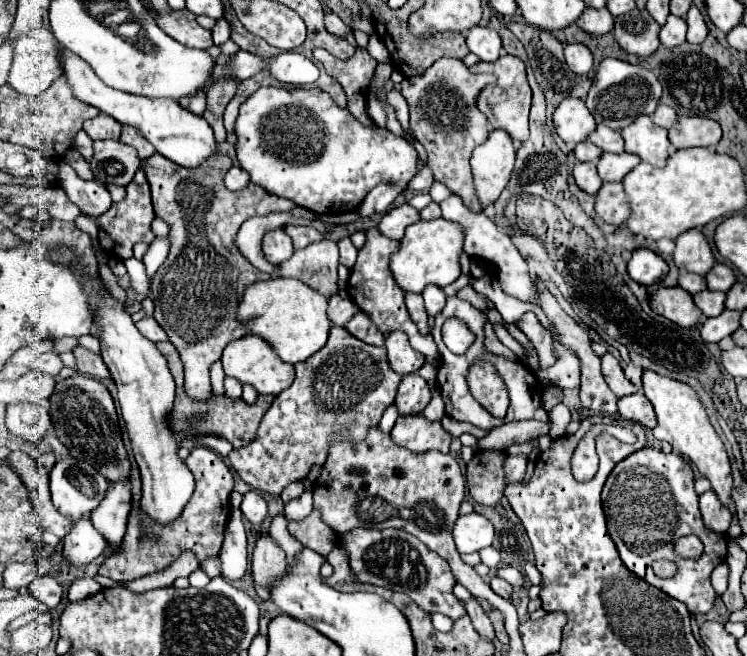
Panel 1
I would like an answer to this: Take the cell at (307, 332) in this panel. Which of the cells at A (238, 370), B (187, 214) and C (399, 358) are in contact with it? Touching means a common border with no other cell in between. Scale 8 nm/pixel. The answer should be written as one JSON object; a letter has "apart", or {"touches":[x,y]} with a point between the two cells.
{"A":{"touches":[271,348]},"B":{"touches":[239,301]},"C":"apart"}

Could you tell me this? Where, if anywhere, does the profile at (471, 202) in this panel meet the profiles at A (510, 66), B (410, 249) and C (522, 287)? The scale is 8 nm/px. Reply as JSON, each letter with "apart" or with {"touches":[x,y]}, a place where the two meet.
{"A":{"touches":[484,72]},"B":"apart","C":{"touches":[464,204]}}

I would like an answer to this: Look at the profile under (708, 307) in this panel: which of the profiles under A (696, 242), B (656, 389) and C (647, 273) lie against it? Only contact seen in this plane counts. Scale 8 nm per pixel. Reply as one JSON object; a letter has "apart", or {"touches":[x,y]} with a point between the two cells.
{"A":"apart","B":"apart","C":"apart"}

